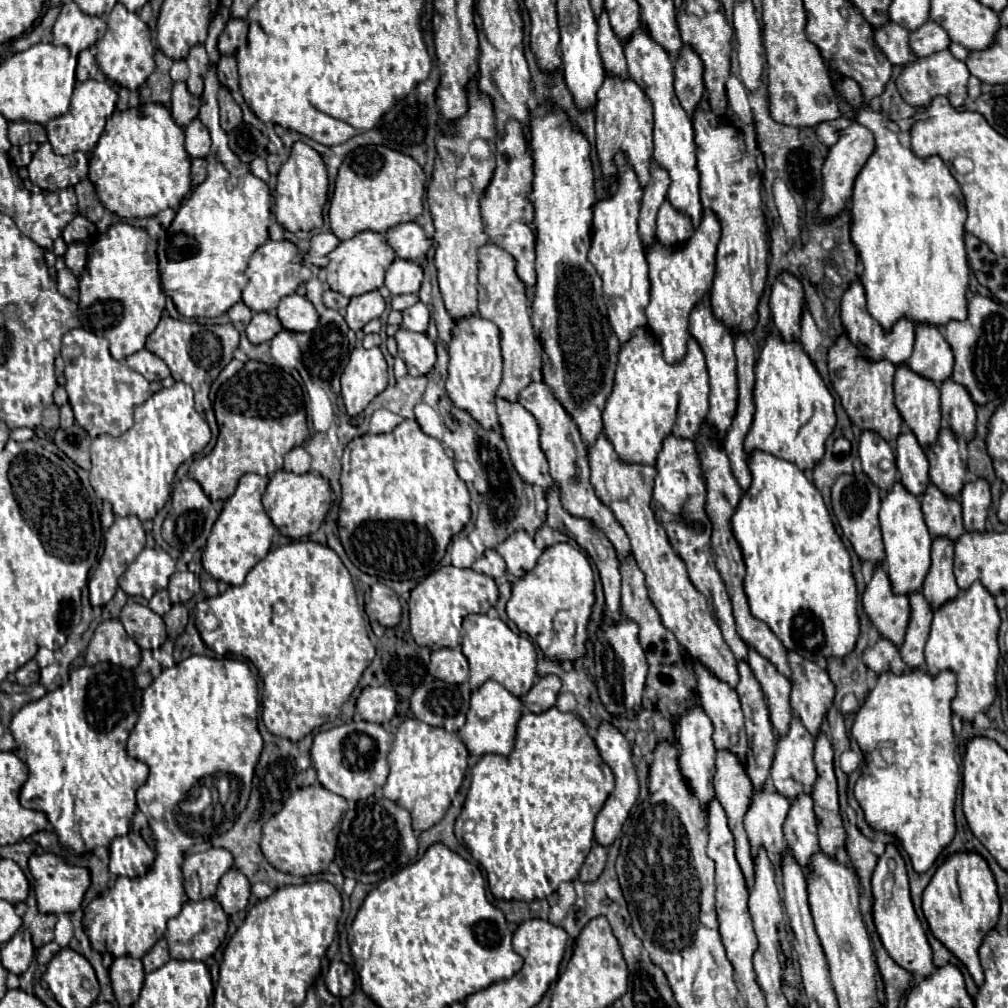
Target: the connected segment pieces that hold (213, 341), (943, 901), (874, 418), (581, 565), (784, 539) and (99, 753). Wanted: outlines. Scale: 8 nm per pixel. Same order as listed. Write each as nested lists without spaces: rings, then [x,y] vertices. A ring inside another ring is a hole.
[[[164,315],[156,327],[146,339],[146,349],[158,355],[168,369],[172,371],[172,377],[176,381],[184,381],[194,389],[196,399],[196,411],[204,413],[208,411],[210,399],[208,391],[212,381],[218,377],[218,373],[232,361],[232,353],[238,347],[238,331],[232,323],[228,325],[201,325],[195,320],[174,319]]]
[[[956,853],[948,857],[924,889],[922,911],[932,935],[966,965],[974,983],[980,987],[984,983],[984,973],[978,959],[978,947],[988,931],[996,927],[1000,915],[996,881],[986,861],[978,853]]]
[[[842,335],[828,353],[828,369],[834,391],[840,395],[842,407],[848,413],[852,425],[860,431],[878,433],[884,441],[894,441],[902,433],[902,417],[894,405],[894,371],[896,365],[888,361],[868,361],[860,355],[856,345]]]
[[[570,543],[546,547],[534,569],[512,583],[512,597],[506,603],[508,617],[520,631],[536,639],[548,659],[576,661],[586,653],[586,627],[594,605],[594,573],[588,557]]]
[[[752,451],[748,455],[748,467],[752,483],[748,491],[742,493],[742,499],[732,515],[732,533],[746,563],[744,593],[750,599],[752,615],[764,621],[788,651],[802,651],[812,659],[822,659],[822,653],[824,657],[848,655],[860,633],[856,615],[858,593],[852,577],[850,555],[834,531],[820,491],[812,481],[808,481],[802,469],[770,453]]]
[[[82,665],[70,671],[70,679],[48,691],[42,699],[24,705],[10,723],[10,733],[18,747],[26,751],[30,769],[28,781],[22,787],[20,803],[26,809],[44,811],[64,847],[74,853],[88,853],[130,831],[130,821],[136,811],[136,789],[148,777],[148,765],[126,755],[126,739],[138,721],[142,689],[134,683],[128,669],[106,669],[110,665]]]

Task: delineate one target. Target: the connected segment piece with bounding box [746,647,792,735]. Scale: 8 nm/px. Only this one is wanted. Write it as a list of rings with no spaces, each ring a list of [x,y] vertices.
[[[752,647],[748,649],[748,665],[752,667],[756,679],[760,681],[764,695],[768,699],[768,709],[770,709],[770,719],[778,735],[784,735],[788,731],[788,723],[792,719],[792,709],[790,709],[790,679],[778,673],[778,669],[762,657],[758,651]]]

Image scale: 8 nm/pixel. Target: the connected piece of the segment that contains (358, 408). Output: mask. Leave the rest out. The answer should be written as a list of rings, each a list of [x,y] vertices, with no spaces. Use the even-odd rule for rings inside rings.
[[[356,347],[342,373],[342,401],[348,415],[358,415],[366,405],[386,389],[388,373],[380,347]]]

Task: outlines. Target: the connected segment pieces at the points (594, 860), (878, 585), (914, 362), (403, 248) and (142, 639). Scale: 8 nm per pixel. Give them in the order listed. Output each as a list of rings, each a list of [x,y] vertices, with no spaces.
[[[594,843],[592,845],[592,851],[588,853],[582,869],[580,869],[580,875],[578,879],[580,881],[592,881],[600,875],[600,871],[604,869],[604,863],[606,863],[606,847],[602,847],[600,843]]]
[[[882,565],[874,569],[862,603],[870,623],[878,629],[880,637],[900,647],[904,643],[906,627],[910,623],[910,601],[906,595],[892,593],[890,579]]]
[[[920,323],[916,325],[916,343],[908,367],[914,373],[922,375],[924,379],[930,379],[938,387],[946,379],[950,379],[954,367],[954,355],[938,327]]]
[[[414,221],[400,223],[388,229],[386,241],[400,259],[410,259],[410,261],[416,261],[418,257],[426,255],[426,251],[432,247],[432,239],[428,239],[424,229]]]
[[[128,603],[120,611],[120,621],[140,649],[158,649],[166,641],[164,621],[150,607]]]

